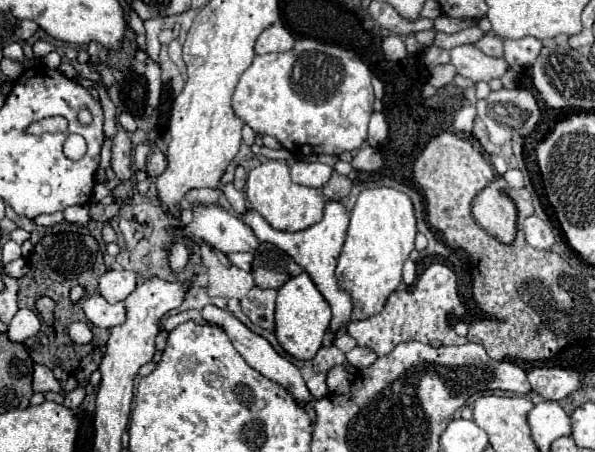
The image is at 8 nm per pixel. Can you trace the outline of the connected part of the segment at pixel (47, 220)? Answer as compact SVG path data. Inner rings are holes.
M54 212L54 214L42 214L42 216L34 218L34 224L38 224L38 226L52 226L52 224L62 222L62 220L64 220L62 212Z

